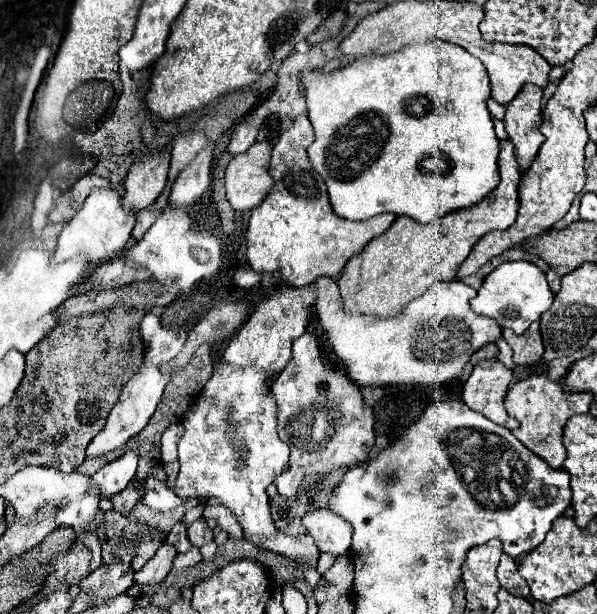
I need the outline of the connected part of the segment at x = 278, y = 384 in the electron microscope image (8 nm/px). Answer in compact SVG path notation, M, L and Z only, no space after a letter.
M302 334L292 344L292 358L288 366L278 374L278 378L270 386L272 396L276 398L278 408L278 436L282 442L286 442L292 450L290 454L290 466L286 472L282 472L274 484L284 498L292 498L302 488L310 488L310 484L322 480L322 476L332 474L334 470L340 470L344 466L354 466L368 460L368 452L374 446L374 414L368 404L364 404L360 388L344 374L336 370L328 370L324 362L320 360L320 348L312 334Z

